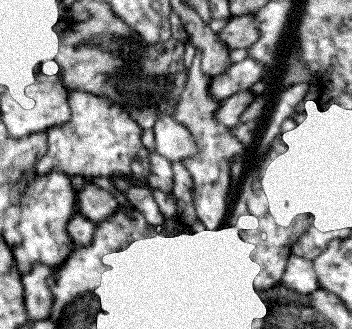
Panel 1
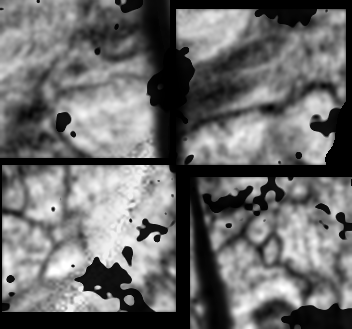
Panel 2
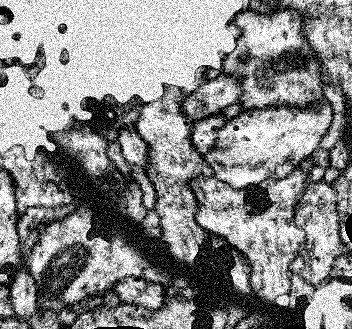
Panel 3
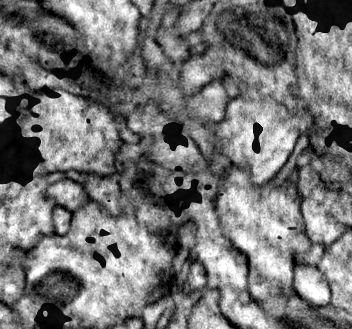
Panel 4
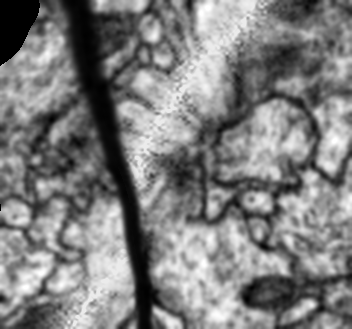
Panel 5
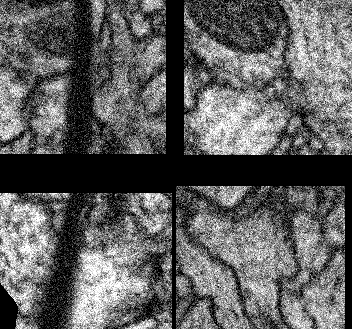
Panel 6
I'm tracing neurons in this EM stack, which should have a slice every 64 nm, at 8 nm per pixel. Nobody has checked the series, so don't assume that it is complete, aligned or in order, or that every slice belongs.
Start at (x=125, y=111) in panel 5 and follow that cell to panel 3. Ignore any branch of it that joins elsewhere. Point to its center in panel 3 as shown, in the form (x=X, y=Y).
(x=205, y=132)

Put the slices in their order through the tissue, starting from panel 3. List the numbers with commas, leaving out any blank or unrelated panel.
3, 1, 2, 4, 6, 5

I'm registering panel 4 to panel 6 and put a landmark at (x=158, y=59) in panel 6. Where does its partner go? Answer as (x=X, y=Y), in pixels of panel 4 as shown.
(x=198, y=77)

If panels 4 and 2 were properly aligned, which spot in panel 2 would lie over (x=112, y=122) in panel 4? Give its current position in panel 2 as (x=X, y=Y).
(x=192, y=140)

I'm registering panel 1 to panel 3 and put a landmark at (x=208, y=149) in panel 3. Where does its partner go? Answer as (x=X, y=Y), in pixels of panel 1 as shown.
(x=244, y=118)

